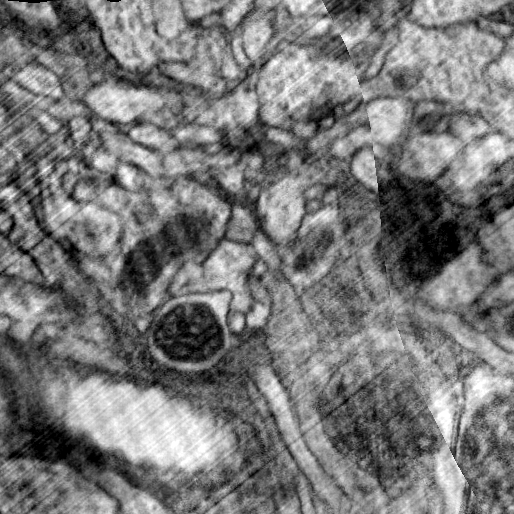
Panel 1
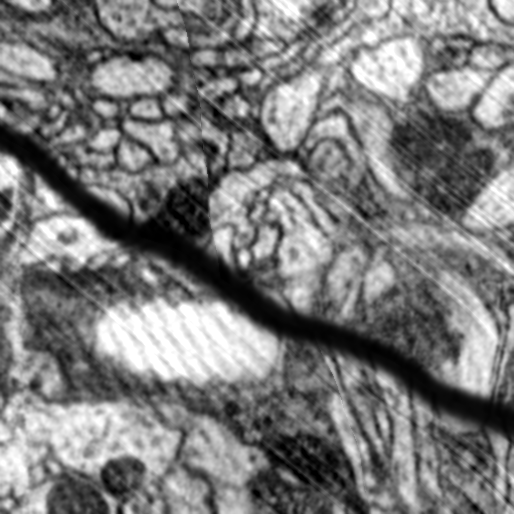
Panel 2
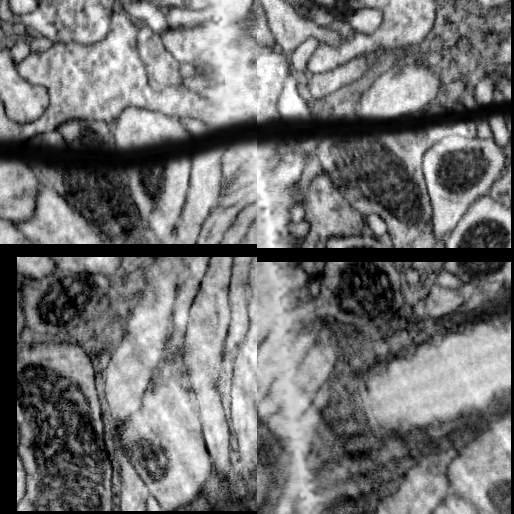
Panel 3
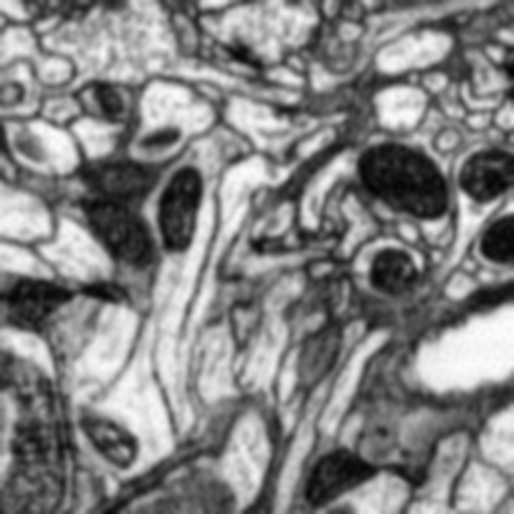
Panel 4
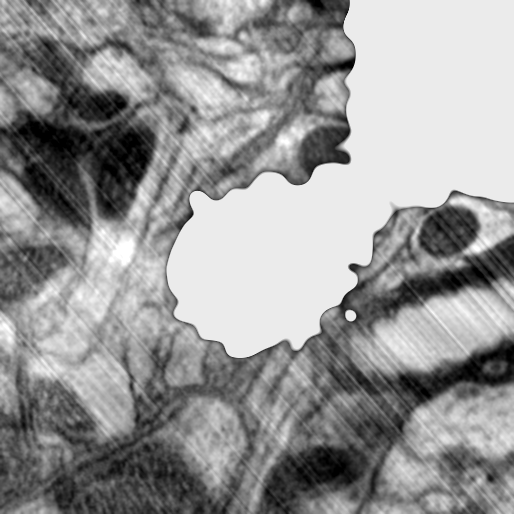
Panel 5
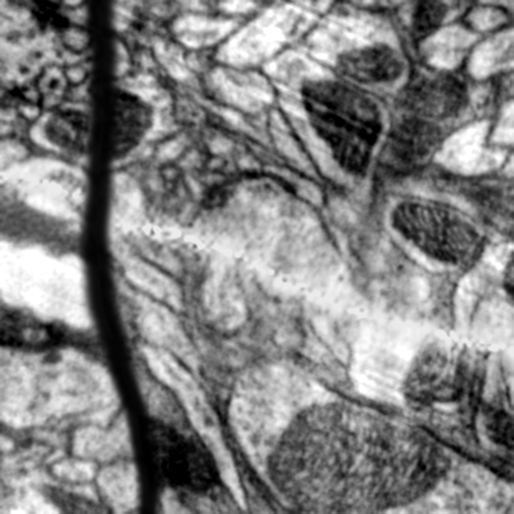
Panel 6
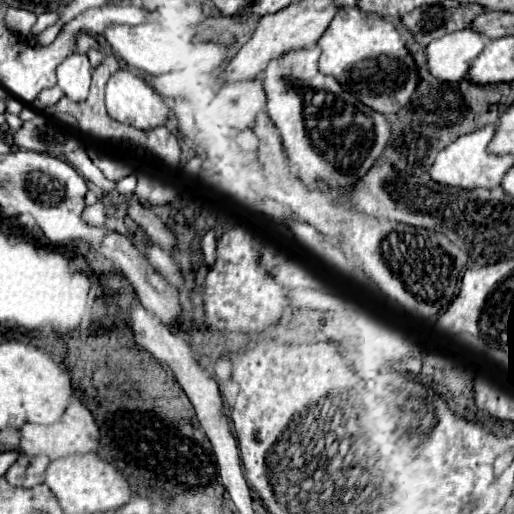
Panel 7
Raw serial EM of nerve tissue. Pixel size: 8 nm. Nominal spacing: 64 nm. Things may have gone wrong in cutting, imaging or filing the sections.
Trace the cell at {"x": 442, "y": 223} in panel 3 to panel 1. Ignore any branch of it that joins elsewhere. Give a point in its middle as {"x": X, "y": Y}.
{"x": 92, "y": 231}

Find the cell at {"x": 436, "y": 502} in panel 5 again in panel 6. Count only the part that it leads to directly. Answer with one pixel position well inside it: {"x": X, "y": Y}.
{"x": 75, "y": 471}

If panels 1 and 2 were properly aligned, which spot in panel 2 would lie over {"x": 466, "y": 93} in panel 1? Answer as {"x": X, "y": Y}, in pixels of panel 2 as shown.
{"x": 475, "y": 27}

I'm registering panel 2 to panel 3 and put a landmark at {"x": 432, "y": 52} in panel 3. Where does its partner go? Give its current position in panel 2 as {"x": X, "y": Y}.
{"x": 105, "y": 48}

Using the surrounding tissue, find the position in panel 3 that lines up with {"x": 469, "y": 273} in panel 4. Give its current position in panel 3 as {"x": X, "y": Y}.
{"x": 443, "y": 293}

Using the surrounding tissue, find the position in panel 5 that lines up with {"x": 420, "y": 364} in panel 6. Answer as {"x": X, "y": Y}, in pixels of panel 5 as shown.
{"x": 70, "y": 399}

